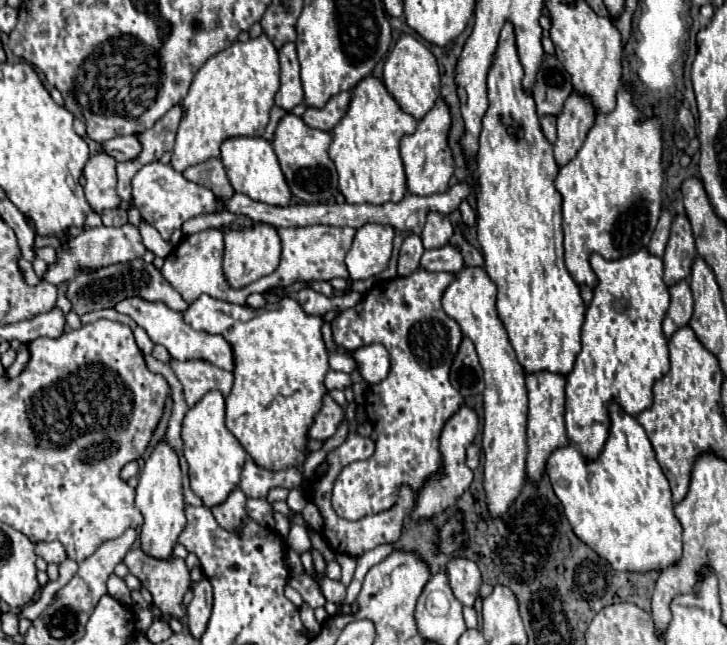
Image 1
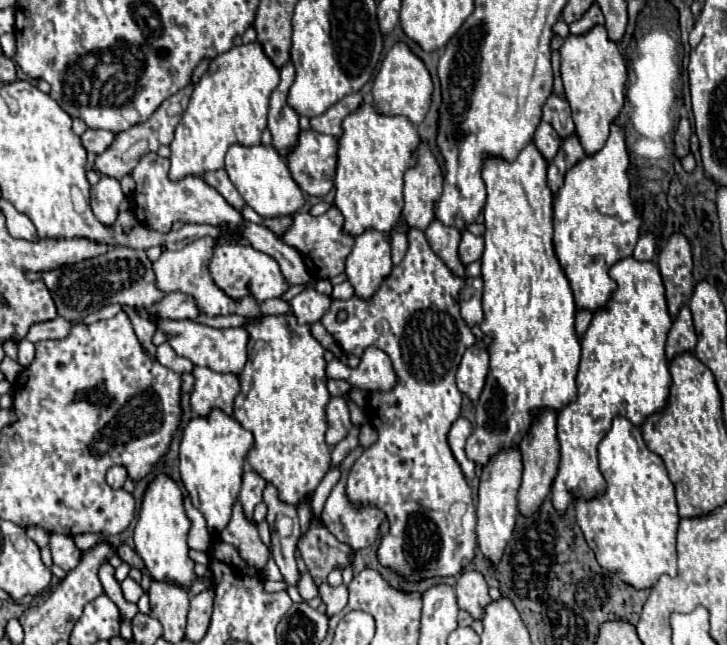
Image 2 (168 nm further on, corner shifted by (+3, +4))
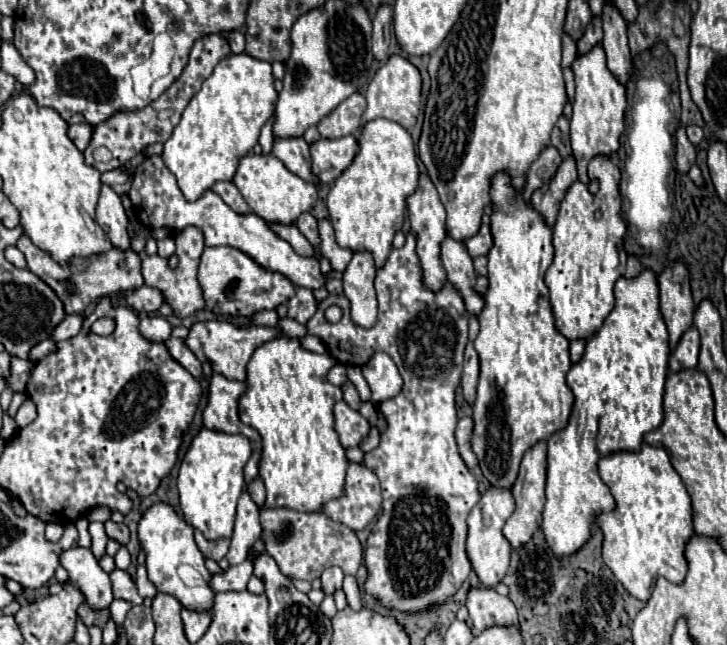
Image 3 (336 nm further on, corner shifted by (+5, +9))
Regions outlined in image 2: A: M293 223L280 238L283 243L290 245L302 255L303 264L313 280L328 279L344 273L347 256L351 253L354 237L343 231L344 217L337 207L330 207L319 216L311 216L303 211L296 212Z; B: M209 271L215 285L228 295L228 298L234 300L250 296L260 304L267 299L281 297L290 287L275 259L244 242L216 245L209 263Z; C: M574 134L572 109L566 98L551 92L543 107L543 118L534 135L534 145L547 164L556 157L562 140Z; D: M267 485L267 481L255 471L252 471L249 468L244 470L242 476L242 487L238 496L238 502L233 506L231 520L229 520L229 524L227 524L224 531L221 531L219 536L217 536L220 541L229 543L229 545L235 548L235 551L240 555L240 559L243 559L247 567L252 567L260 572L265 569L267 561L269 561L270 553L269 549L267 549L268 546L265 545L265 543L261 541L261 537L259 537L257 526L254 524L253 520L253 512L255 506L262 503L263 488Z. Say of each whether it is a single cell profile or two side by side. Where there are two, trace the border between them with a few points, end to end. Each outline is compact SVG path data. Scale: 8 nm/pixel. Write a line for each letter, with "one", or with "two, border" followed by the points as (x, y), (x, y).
A: one
B: one
C: two, border (542, 122), (545, 121), (562, 139)
D: two, border (238, 501), (242, 515), (253, 523)

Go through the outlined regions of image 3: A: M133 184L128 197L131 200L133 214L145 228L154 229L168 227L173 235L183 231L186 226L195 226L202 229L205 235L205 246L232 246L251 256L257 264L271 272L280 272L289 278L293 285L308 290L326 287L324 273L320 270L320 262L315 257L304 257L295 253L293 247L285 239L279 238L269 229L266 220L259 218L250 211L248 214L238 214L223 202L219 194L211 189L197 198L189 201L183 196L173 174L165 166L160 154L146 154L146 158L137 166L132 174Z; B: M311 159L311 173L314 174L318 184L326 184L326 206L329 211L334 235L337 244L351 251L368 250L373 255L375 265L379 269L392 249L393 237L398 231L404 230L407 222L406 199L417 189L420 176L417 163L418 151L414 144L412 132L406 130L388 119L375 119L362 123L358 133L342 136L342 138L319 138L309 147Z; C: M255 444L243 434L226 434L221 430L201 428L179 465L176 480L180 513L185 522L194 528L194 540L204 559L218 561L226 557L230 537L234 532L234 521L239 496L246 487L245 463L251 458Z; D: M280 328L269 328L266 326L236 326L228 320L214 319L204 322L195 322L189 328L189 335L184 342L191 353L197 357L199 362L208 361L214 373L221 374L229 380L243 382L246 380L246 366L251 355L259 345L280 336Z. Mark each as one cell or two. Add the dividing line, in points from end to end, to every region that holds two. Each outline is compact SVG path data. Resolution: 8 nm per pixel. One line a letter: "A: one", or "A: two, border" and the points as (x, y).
A: one
B: two, border (357, 134), (357, 148), (351, 161), (327, 188)
C: two, border (194, 529), (198, 529), (209, 540), (220, 536), (229, 537)
D: one

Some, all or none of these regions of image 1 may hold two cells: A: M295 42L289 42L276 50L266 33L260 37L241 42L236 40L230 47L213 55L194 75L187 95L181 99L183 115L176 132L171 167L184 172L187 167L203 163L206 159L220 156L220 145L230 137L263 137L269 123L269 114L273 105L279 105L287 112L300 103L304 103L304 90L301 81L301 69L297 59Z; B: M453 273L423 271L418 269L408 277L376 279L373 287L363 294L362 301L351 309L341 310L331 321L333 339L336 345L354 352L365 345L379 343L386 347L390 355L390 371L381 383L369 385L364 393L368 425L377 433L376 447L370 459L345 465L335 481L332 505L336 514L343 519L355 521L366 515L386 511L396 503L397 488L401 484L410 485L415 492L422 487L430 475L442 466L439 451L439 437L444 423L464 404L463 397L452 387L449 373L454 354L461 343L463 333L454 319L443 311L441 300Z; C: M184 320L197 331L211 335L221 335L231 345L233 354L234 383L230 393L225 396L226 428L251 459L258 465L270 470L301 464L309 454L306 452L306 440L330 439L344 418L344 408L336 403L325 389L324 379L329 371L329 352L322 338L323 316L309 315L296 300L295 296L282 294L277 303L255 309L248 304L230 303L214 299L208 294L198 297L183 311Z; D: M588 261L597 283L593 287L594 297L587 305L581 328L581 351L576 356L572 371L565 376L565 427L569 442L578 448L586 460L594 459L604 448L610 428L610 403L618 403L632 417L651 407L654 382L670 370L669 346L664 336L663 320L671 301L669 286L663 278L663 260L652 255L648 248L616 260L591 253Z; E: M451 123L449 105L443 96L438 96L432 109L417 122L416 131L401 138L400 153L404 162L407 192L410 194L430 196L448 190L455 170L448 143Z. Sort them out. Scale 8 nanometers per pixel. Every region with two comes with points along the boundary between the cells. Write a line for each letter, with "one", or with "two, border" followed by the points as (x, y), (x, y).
A: two, border (277, 50), (280, 72), (278, 76), (279, 86), (274, 95), (275, 104)
B: one
C: two, border (327, 392), (321, 397), (318, 410), (307, 428), (306, 435), (308, 437)
D: one
E: one

